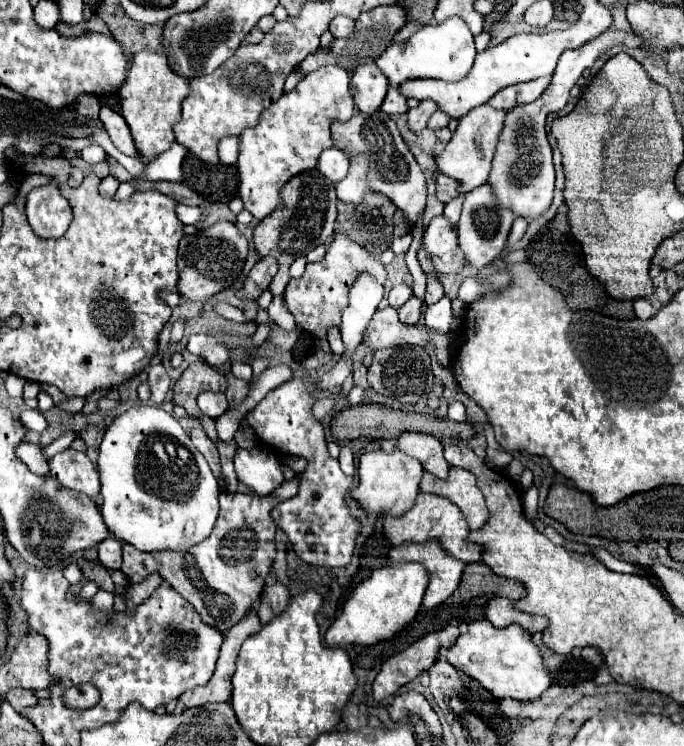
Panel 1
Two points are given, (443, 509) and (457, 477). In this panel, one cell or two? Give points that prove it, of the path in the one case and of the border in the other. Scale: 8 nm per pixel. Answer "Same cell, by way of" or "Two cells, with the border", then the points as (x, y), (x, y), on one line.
Two cells, with the border (419, 492), (435, 496), (439, 495), (454, 503), (460, 509), (461, 514), (464, 515), (465, 522), (468, 524), (471, 532)

